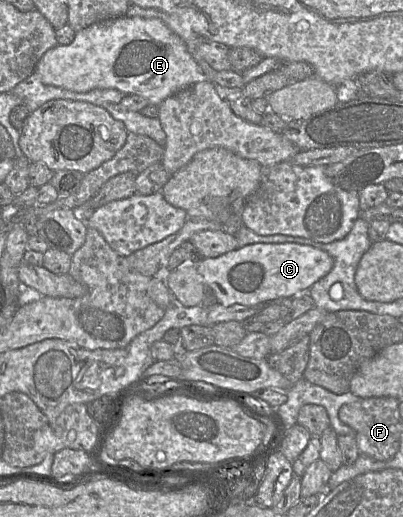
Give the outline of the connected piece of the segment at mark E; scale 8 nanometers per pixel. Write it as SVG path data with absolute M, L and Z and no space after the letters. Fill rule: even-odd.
M122 16L97 22L76 32L69 45L49 49L38 61L36 72L46 85L61 87L74 92L93 89L117 89L125 95L135 94L158 106L164 99L197 82L209 80L199 63L193 58L184 41L158 18Z

